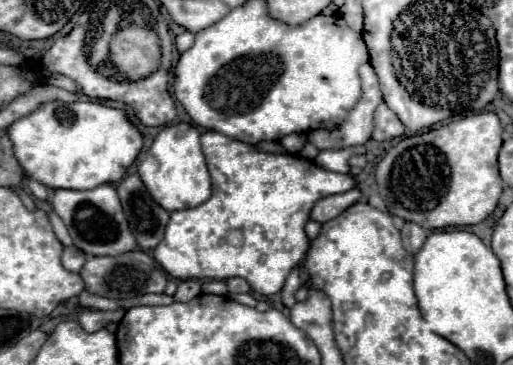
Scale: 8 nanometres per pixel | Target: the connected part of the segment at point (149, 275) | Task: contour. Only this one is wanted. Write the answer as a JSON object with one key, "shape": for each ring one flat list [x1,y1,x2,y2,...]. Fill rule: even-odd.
{"shape":[[132,250,120,256,92,256,86,260,84,268,80,270,80,278,84,280,86,292,96,296,108,296,108,298,134,298,142,294,162,294,166,288,166,272,156,264,154,258,150,258,142,250]]}

